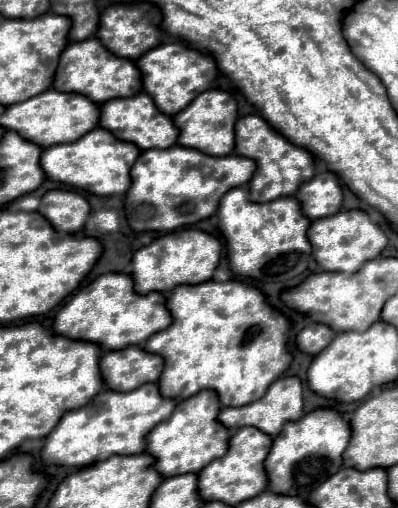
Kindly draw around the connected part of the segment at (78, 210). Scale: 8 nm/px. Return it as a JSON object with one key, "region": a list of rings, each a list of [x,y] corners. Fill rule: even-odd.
{"region":[[[50,190],[42,198],[38,212],[48,216],[56,230],[78,232],[90,214],[90,204],[82,194],[74,190]]]}

